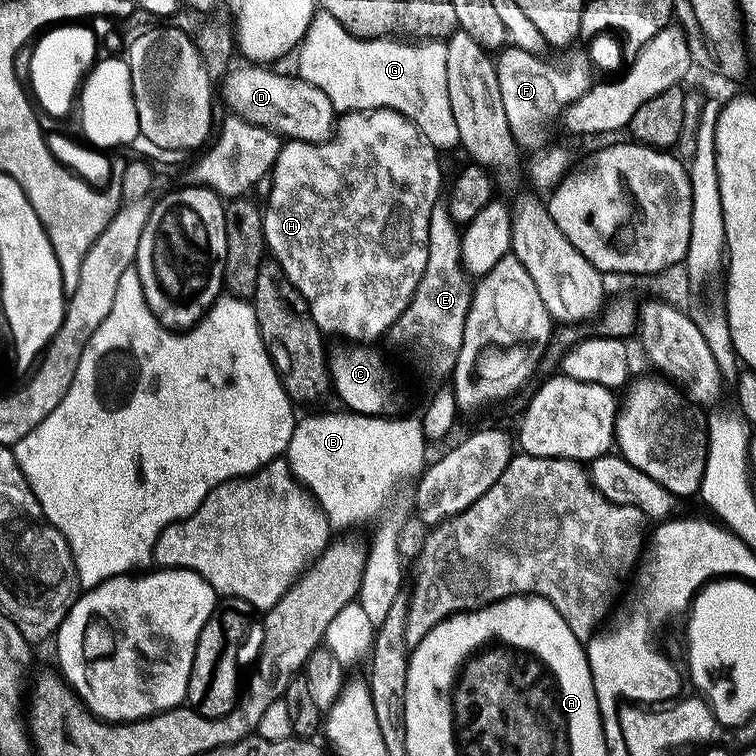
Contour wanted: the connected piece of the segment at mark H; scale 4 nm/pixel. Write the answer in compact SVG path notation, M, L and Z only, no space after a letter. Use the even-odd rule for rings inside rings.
M389 108L341 115L335 136L325 144L288 142L281 147L280 157L270 177L272 193L268 196L268 206L266 205L266 211L263 213L265 242L271 259L282 266L286 278L290 278L298 294L306 298L310 306L310 314L321 332L329 337L341 336L342 339L348 340L344 342L355 342L360 346L368 346L376 342L372 340L378 339L379 336L387 337L398 322L398 318L402 318L402 314L408 309L418 290L418 282L422 282L422 274L426 274L426 262L430 258L430 222L434 210L441 203L442 193L446 188L440 156L441 153L422 134L422 130L413 120L408 120L402 114Z

